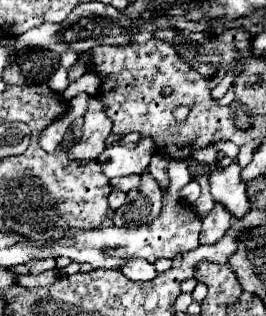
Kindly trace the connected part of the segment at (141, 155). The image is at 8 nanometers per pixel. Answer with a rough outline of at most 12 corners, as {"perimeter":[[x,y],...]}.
{"perimeter":[[152,139],[136,147],[110,145],[98,157],[110,179],[142,173]]}

